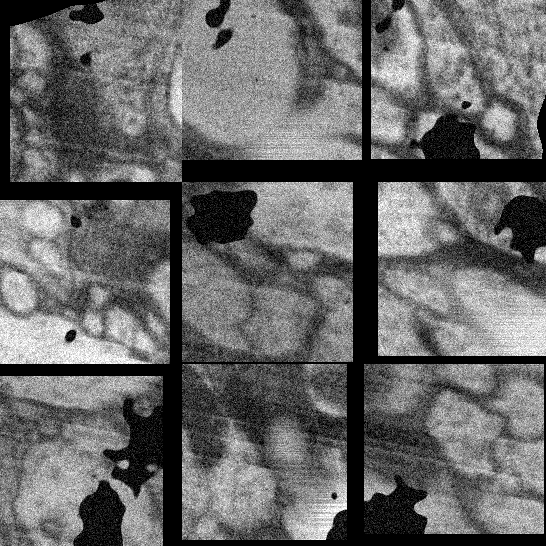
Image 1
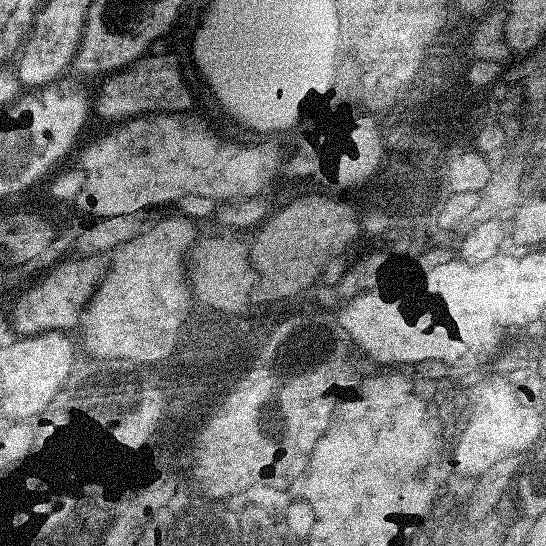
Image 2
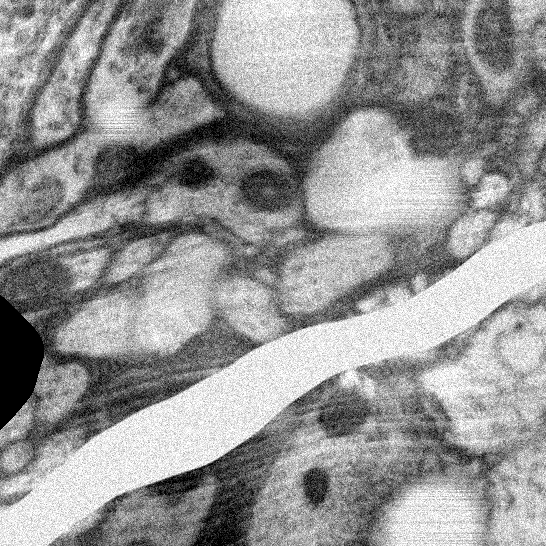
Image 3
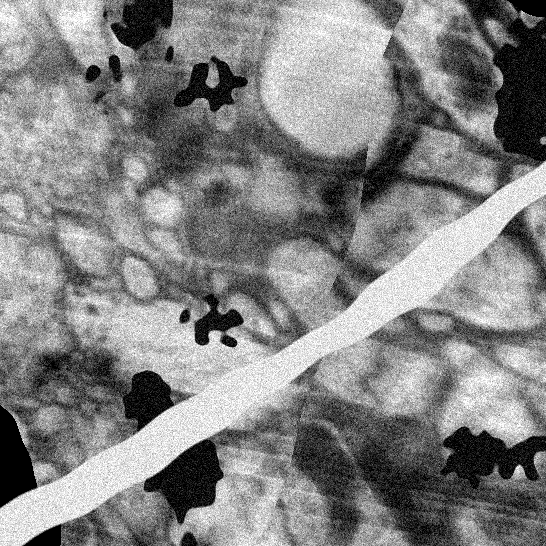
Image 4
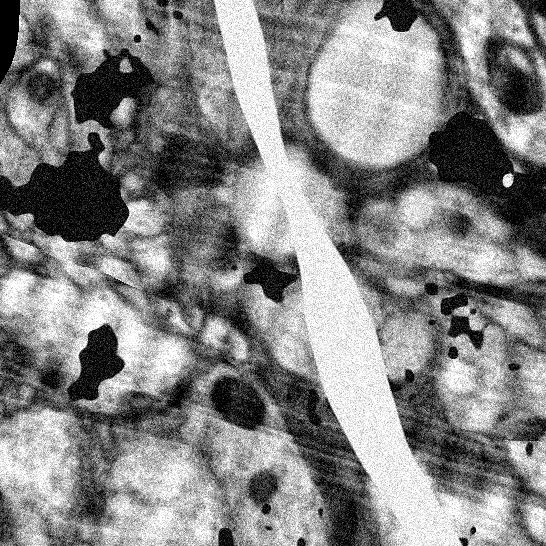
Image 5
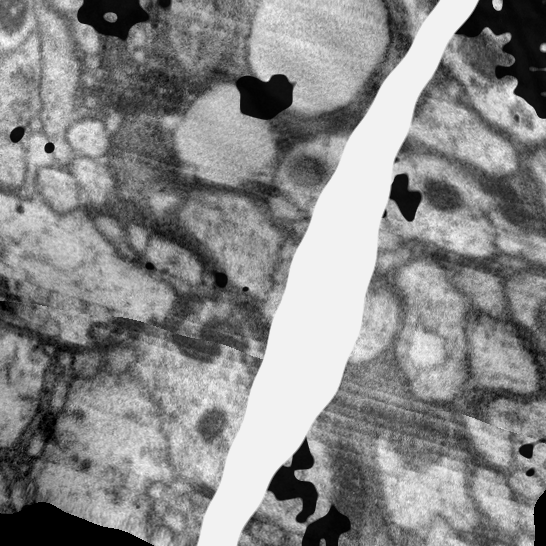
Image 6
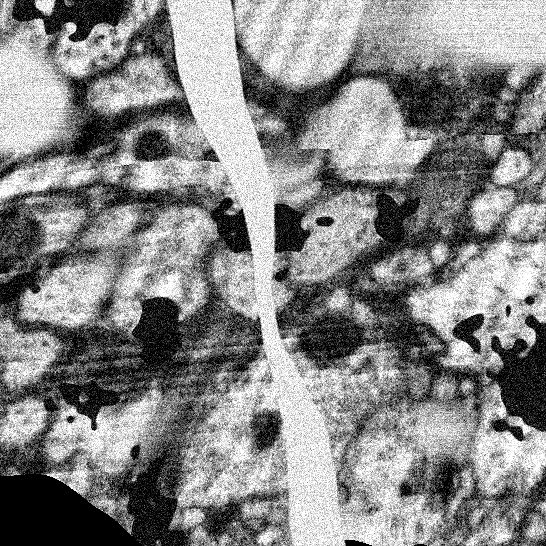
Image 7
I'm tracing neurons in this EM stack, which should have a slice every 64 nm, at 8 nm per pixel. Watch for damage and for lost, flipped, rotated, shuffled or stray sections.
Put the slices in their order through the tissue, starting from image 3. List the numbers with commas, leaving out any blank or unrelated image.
3, 7, 6, 5, 2, 4, 1

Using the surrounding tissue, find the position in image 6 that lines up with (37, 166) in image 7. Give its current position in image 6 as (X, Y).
(543, 240)

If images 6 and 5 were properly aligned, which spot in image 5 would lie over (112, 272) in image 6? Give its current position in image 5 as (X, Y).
(130, 337)

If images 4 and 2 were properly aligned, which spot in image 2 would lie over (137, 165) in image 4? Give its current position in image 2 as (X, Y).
(489, 134)

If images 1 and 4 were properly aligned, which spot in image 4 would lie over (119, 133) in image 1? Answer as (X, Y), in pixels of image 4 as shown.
(214, 130)

